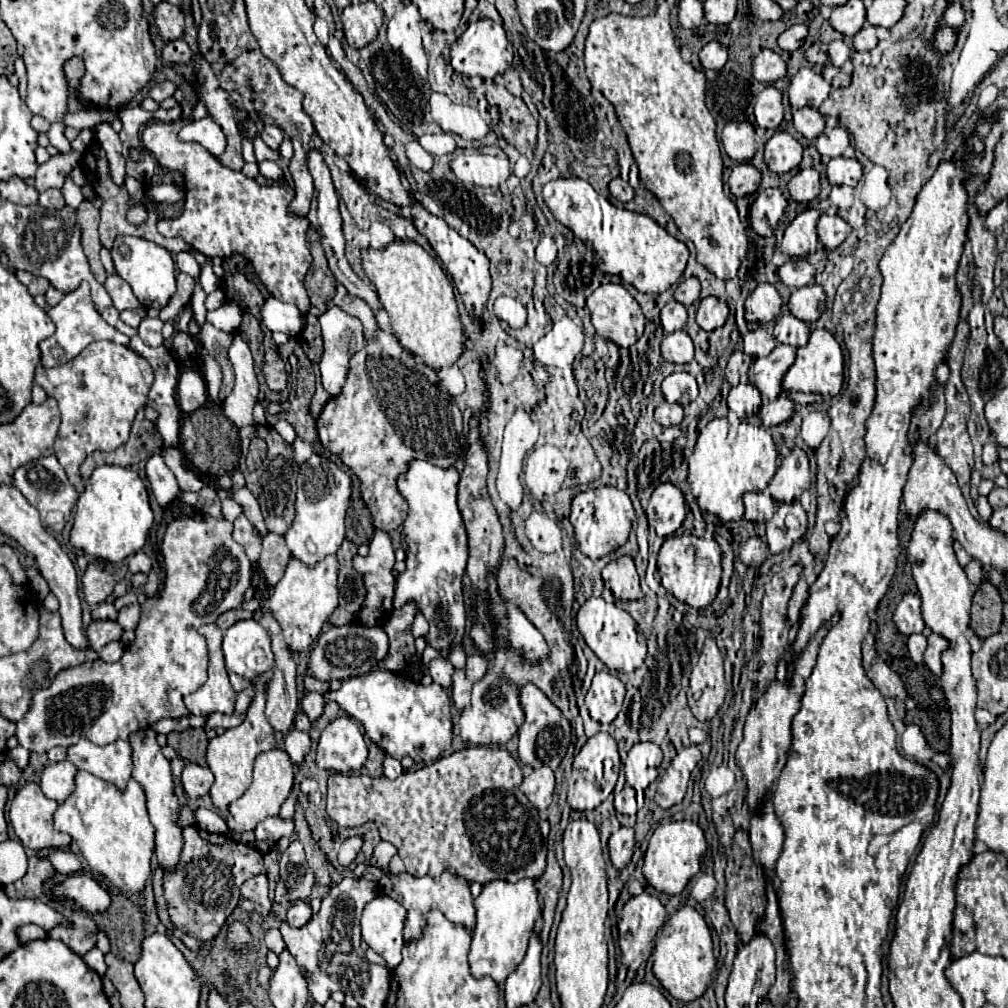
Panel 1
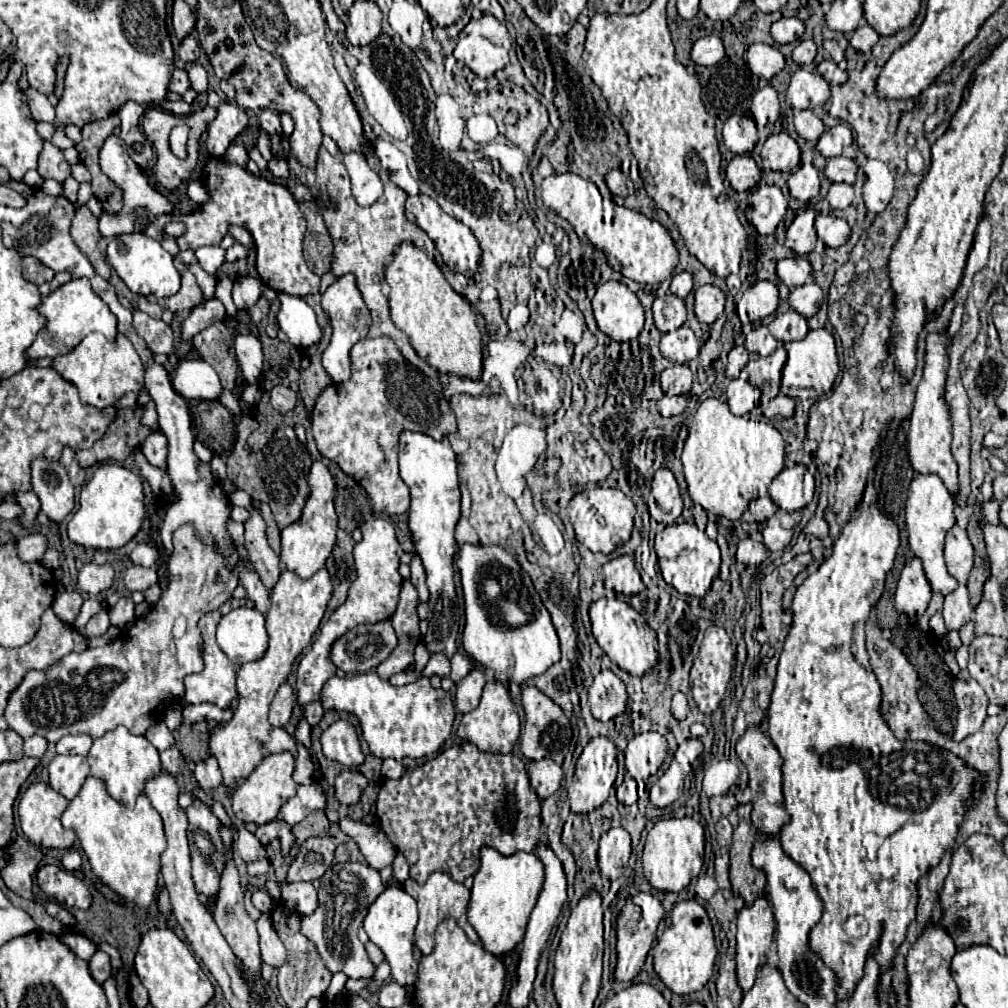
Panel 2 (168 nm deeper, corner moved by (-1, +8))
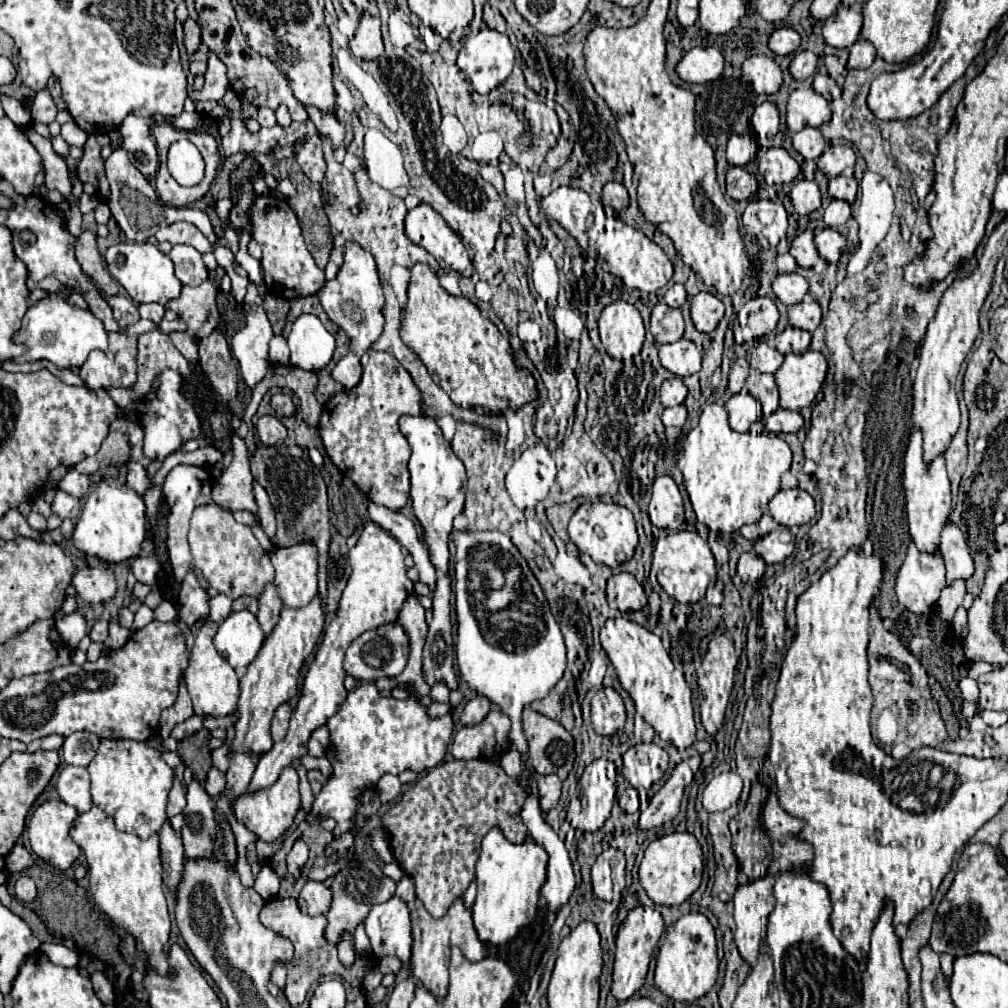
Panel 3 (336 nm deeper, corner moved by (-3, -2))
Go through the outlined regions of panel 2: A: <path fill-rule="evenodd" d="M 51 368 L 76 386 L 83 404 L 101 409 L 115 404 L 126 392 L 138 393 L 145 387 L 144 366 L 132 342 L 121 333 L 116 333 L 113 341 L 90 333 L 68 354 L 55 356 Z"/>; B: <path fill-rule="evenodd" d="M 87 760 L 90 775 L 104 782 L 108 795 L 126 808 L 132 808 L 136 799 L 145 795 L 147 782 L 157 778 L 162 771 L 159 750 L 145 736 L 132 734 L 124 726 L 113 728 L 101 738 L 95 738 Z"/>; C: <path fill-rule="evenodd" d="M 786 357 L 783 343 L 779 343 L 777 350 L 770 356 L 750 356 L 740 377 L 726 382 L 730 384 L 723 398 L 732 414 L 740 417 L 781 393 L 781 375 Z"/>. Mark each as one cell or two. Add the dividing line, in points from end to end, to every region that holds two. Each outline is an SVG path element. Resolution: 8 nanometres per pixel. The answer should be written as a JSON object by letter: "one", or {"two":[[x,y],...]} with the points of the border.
{"A":"one","B":"one","C":{"two":[[744,369],[747,379],[759,390],[762,401]]}}

